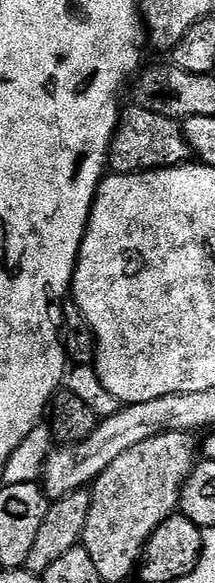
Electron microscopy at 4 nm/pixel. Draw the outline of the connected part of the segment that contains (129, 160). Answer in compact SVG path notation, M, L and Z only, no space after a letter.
M134 104L121 111L120 122L108 150L107 167L115 174L140 173L162 166L183 165L191 154L183 127L175 119Z

